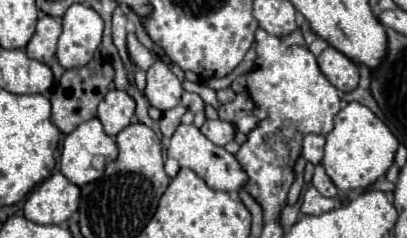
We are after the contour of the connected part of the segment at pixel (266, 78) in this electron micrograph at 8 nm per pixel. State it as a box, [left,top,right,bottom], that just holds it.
[243,36,340,135]

